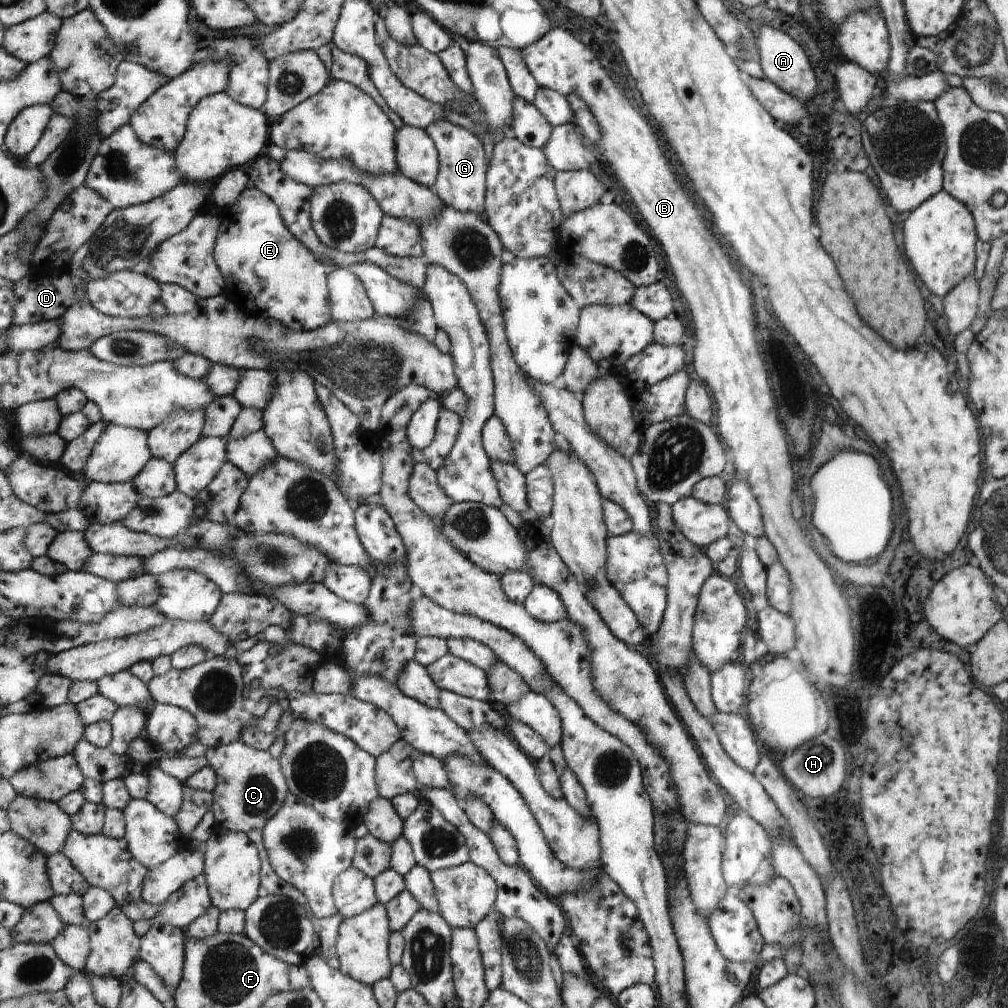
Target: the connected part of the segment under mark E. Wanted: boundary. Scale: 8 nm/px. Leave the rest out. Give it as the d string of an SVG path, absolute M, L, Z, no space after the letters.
M253 186L247 187L238 196L236 204L227 209L224 217L226 220L222 221L222 230L217 234L218 252L214 252L214 256L218 256L218 265L225 278L226 290L223 293L229 300L246 314L266 314L296 331L314 331L332 322L328 268L294 236L278 206L264 192Z

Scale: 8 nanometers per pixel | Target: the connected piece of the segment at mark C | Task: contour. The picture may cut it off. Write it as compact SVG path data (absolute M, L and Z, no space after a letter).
M242 741L207 749L205 757L214 772L217 773L217 786L211 792L213 803L210 809L214 813L218 830L242 831L245 833L256 829L262 831L270 818L280 810L286 795L289 793L279 760L272 758L268 751L255 749Z

